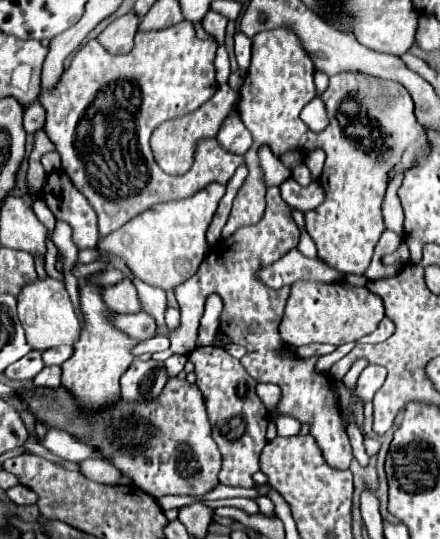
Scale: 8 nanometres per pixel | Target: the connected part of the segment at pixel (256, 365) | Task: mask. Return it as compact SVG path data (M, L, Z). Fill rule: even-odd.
M269 187L267 209L263 219L257 225L239 227L231 237L221 239L217 245L213 245L207 257L203 259L199 271L173 289L181 311L181 323L169 333L171 351L179 355L189 355L195 349L195 337L203 315L203 305L211 293L217 293L223 301L223 311L219 319L219 335L223 337L221 343L243 345L247 353L241 357L241 365L247 369L247 373L255 381L275 383L281 387L283 395L277 411L309 425L309 433L315 437L323 453L323 459L333 469L349 469L353 453L347 431L341 421L341 407L333 397L335 381L327 373L325 375L315 373L315 363L319 359L317 355L307 359L301 359L297 355L295 359L283 355L285 343L279 337L277 325L283 315L283 307L291 287L285 285L277 291L263 291L263 285L255 279L255 273L263 265L271 265L285 253L295 249L299 243L299 235L301 235L299 227L291 217L291 209L287 209L287 203L281 199L279 187Z

